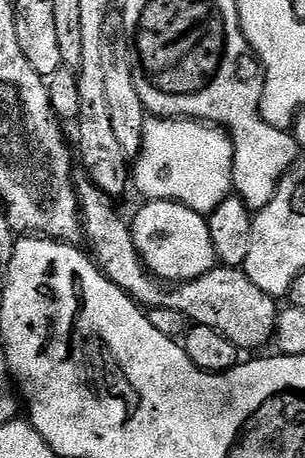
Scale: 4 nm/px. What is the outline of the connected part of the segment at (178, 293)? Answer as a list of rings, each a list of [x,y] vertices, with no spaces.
[[[90,183],[80,184],[77,192],[81,229],[85,237],[87,233],[95,264],[117,288],[129,294],[136,305],[148,310],[172,309],[173,312],[188,317],[191,323],[215,329],[240,351],[259,349],[266,341],[268,344],[274,338],[280,306],[275,306],[278,305],[276,298],[265,295],[265,291],[255,286],[242,268],[216,267],[195,281],[185,281],[172,288],[143,264],[143,258],[140,257],[131,234],[131,226],[119,218],[118,211],[111,206],[112,198]]]

